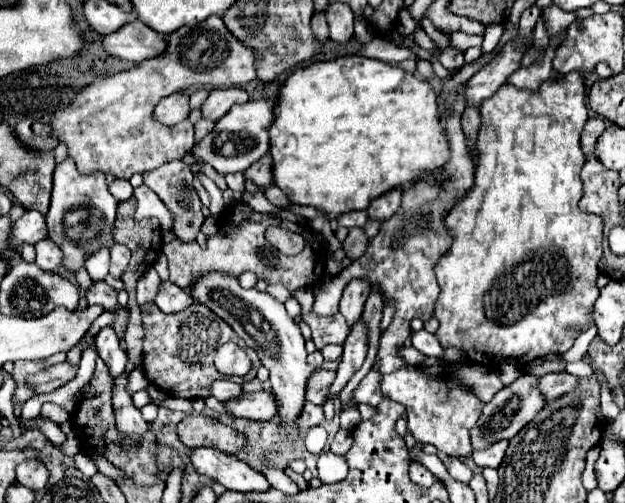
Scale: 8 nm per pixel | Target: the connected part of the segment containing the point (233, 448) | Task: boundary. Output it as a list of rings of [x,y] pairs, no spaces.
[[[203,414],[185,416],[177,424],[177,434],[179,434],[179,440],[189,450],[199,446],[209,446],[209,448],[219,448],[223,452],[235,454],[245,444],[245,436],[239,434],[235,428],[225,426]]]

